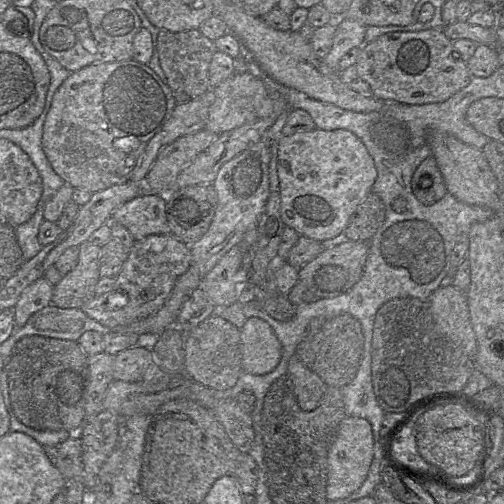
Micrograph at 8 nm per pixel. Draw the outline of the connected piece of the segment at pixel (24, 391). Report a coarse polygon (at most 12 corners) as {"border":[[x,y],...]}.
{"border":[[30,335],[5,365],[15,417],[76,434],[88,355]]}

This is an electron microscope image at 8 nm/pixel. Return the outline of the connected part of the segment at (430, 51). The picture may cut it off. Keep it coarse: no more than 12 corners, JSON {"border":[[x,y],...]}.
{"border":[[441,28],[385,33],[355,63],[370,95],[443,102],[473,75]]}

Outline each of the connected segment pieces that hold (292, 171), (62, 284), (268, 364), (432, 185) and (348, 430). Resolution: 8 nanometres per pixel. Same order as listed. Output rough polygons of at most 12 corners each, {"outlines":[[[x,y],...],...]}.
{"outlines":[[[314,128],[277,142],[280,215],[343,234],[377,177],[363,142]],[[87,241],[53,287],[51,305],[81,308],[96,296],[100,248]],[[251,317],[239,330],[242,371],[271,372],[281,344]],[[433,156],[419,164],[411,189],[423,205],[448,193]],[[343,418],[328,452],[327,500],[366,479],[371,424]]]}

